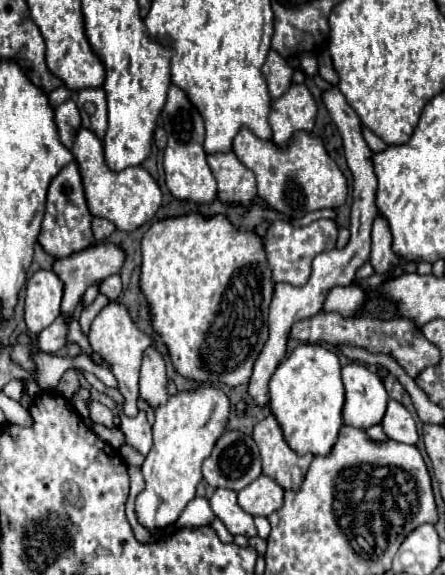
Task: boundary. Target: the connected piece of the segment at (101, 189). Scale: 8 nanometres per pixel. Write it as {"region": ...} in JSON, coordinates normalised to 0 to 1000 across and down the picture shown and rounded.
{"region":[[[182,224],[173,231],[160,263],[182,297],[196,360],[209,377],[245,381],[267,402],[303,402],[326,384],[344,381],[362,358],[362,329],[321,290],[290,290],[272,301],[249,297],[231,277],[231,249],[200,224]]]}

